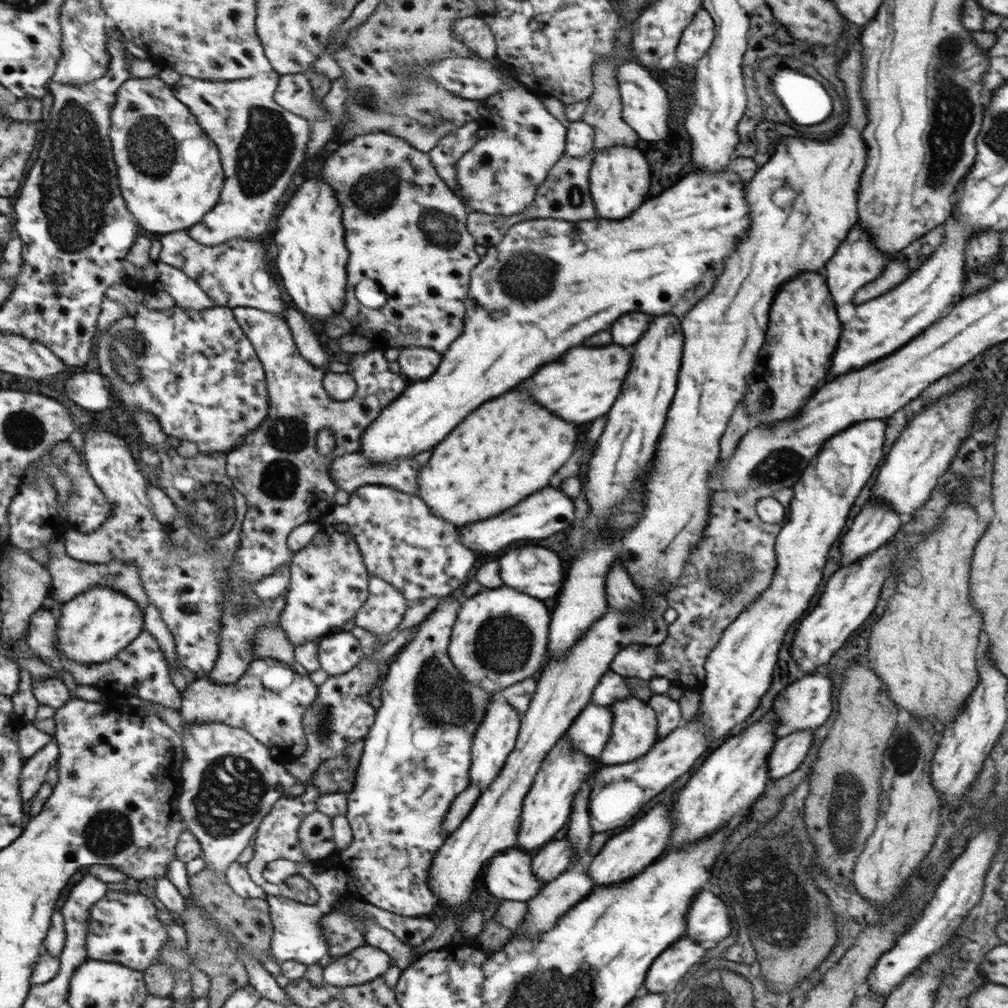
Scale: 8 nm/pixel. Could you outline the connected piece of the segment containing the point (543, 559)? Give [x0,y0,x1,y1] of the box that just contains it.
[498,546,567,601]

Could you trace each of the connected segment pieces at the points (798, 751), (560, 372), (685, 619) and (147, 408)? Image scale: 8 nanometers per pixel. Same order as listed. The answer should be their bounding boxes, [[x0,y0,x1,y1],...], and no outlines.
[[768,728,813,780],[518,346,632,424],[612,489,788,692],[97,303,273,454]]

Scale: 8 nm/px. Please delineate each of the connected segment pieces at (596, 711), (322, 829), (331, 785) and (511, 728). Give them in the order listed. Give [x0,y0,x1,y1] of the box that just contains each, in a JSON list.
[[565,702,613,758],[300,812,339,860],[316,740,363,794],[470,695,521,792]]

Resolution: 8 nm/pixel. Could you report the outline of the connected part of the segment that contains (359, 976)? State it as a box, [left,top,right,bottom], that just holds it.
[324,945,390,987]

